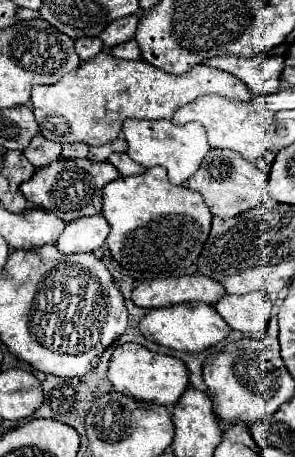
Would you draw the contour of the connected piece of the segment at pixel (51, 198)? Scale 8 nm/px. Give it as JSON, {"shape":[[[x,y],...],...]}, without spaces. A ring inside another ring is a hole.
{"shape":[[[57,160],[45,168],[39,168],[35,176],[23,186],[19,186],[19,192],[37,208],[51,210],[57,214],[63,222],[73,222],[83,216],[95,216],[101,214],[101,188],[119,178],[119,172],[109,162],[91,162],[91,160]]]}

